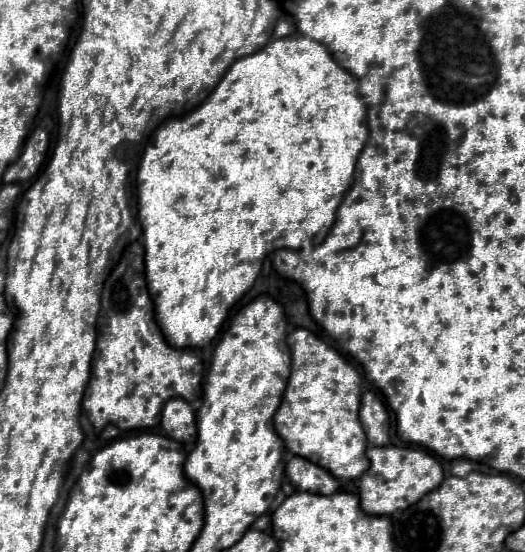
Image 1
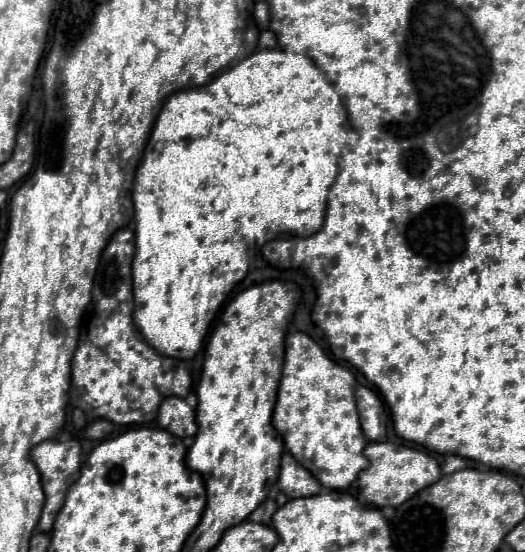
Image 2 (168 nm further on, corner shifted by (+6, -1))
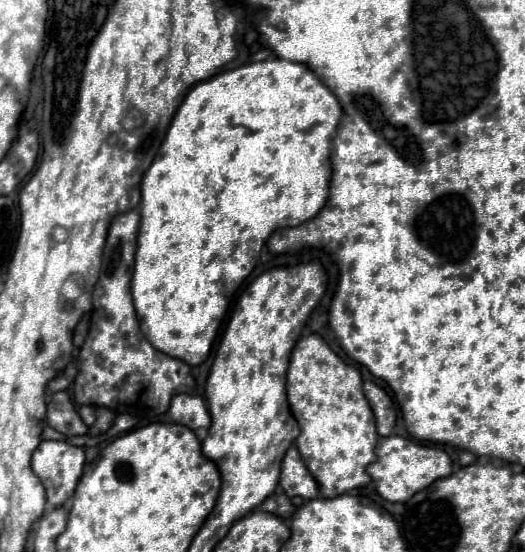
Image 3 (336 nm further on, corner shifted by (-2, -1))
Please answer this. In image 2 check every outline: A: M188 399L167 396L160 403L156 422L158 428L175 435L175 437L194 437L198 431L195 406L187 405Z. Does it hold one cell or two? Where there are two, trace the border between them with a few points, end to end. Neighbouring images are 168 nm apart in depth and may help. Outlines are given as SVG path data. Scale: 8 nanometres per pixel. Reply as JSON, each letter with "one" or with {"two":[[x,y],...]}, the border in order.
{"A":"one"}

